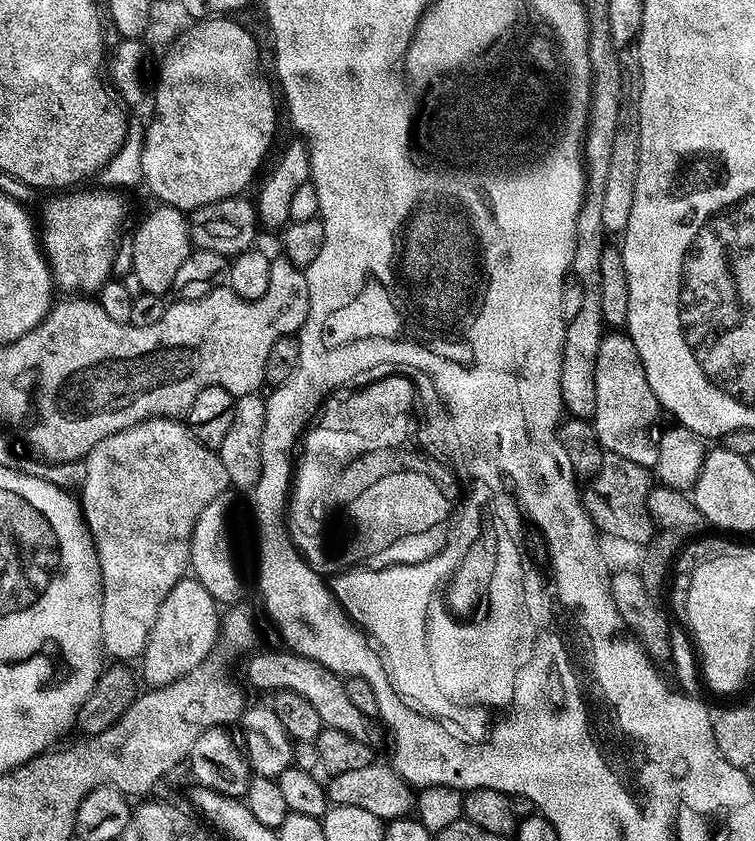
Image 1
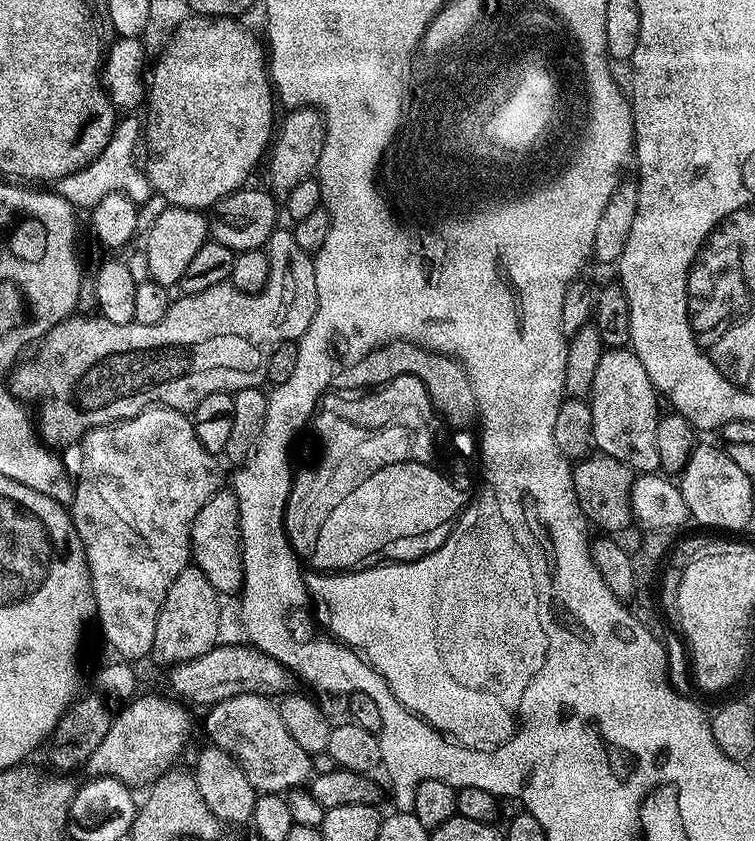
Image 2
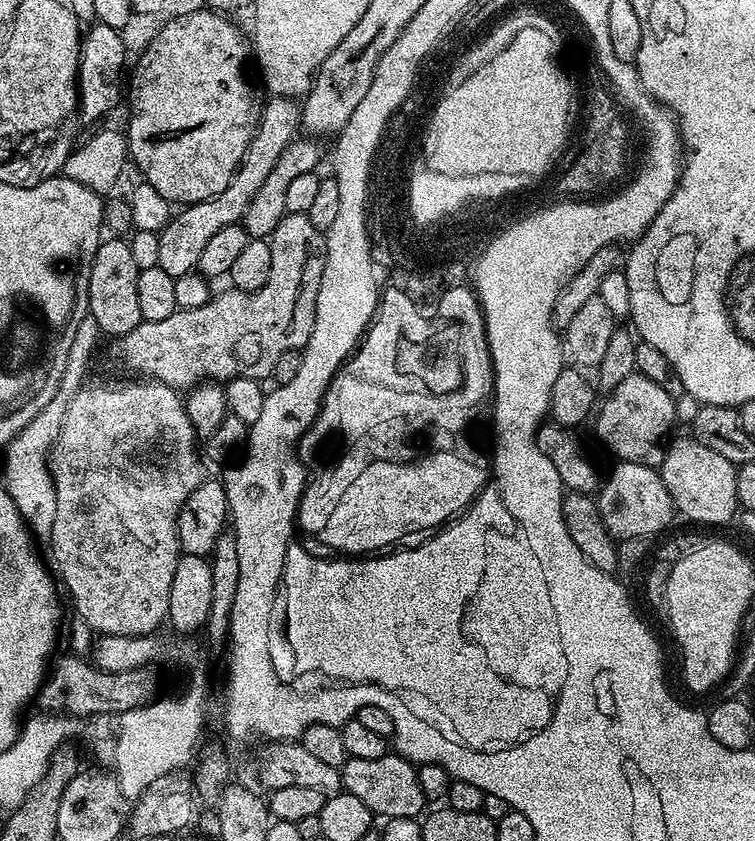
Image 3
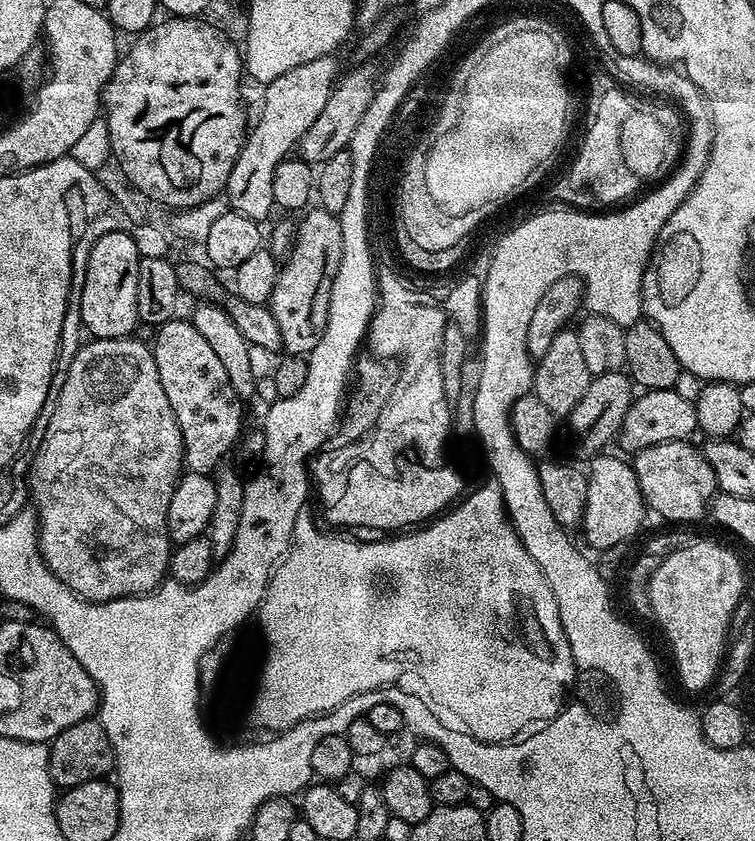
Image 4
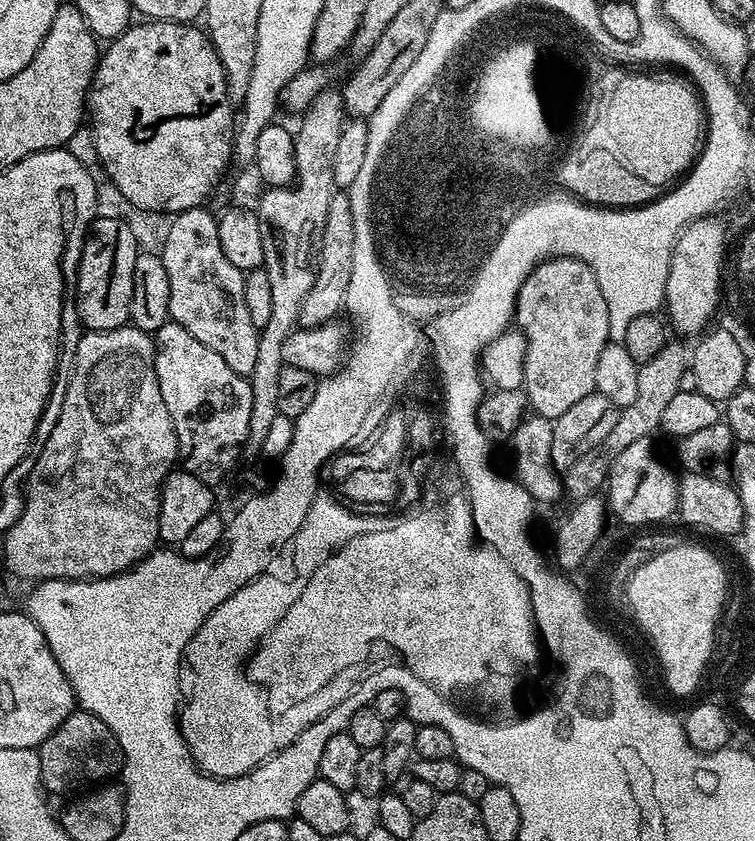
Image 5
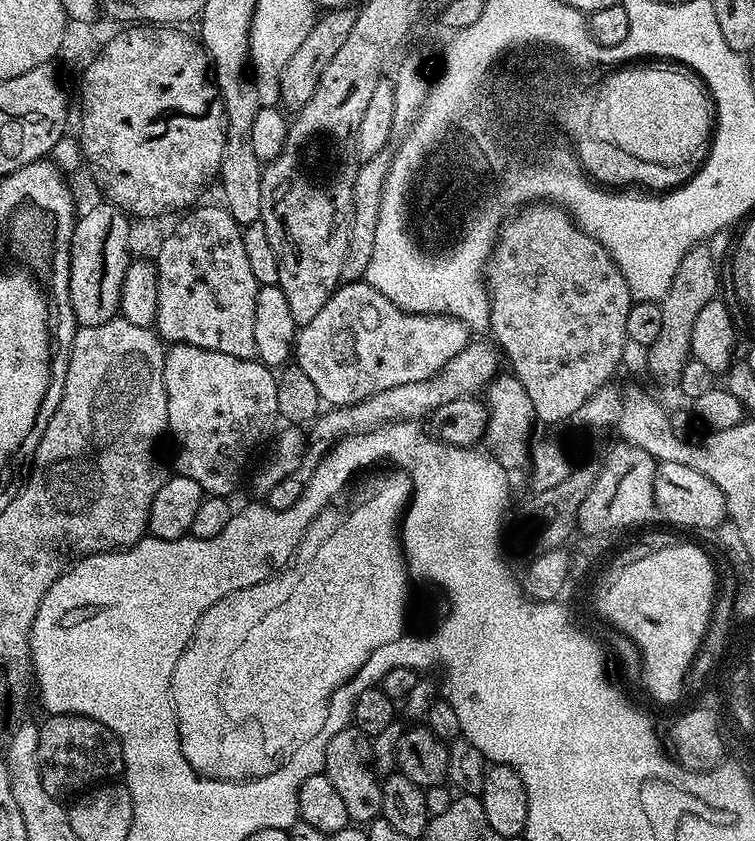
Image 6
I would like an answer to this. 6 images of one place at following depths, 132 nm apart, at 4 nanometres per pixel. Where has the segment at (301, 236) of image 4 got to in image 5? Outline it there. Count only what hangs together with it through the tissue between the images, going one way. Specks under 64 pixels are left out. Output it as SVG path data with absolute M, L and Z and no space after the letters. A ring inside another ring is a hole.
M347 191L332 193L330 210L326 214L324 237L320 243L320 263L316 266L314 286L302 302L299 327L320 327L328 321L335 321L344 308L346 290L350 286L350 268L354 263L354 210L350 210L350 198Z

